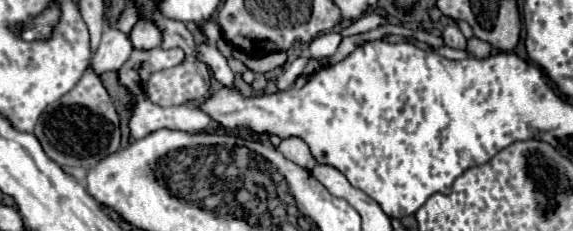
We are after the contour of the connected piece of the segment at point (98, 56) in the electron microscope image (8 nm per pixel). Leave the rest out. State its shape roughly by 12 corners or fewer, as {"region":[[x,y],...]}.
{"region":[[105,25],[89,67],[95,75],[117,71],[133,45],[125,33]]}

